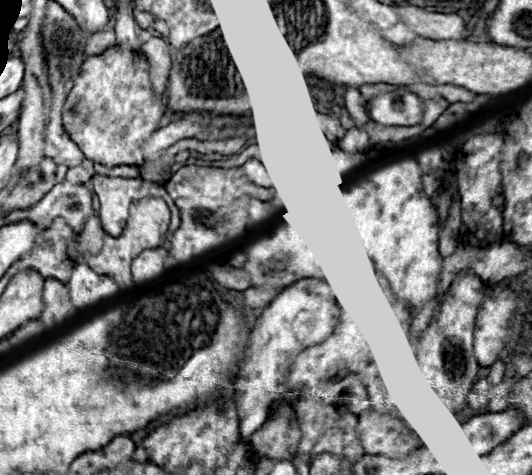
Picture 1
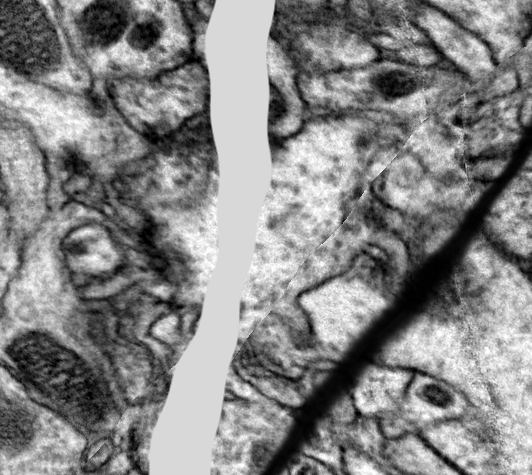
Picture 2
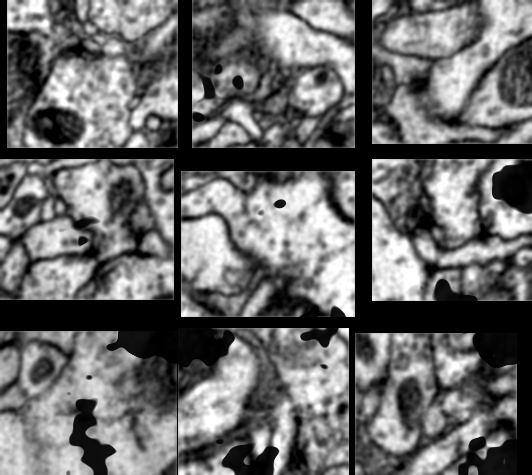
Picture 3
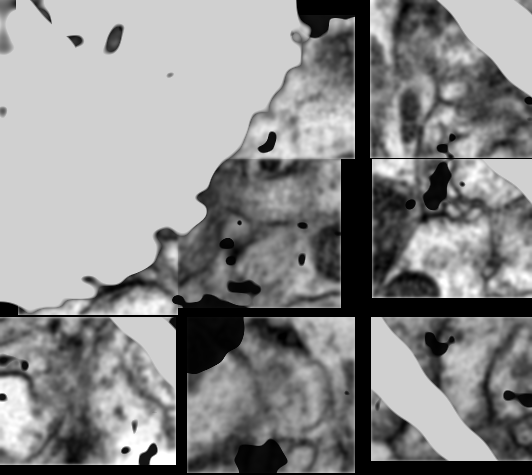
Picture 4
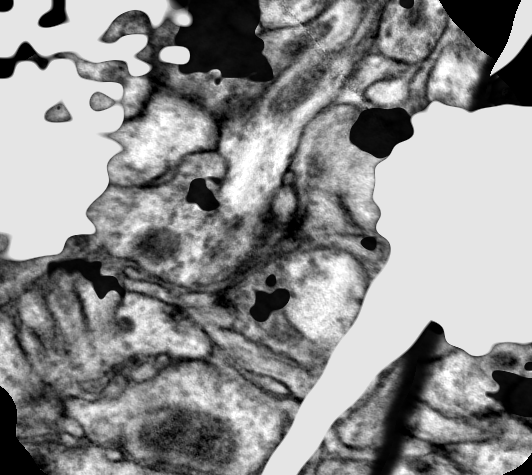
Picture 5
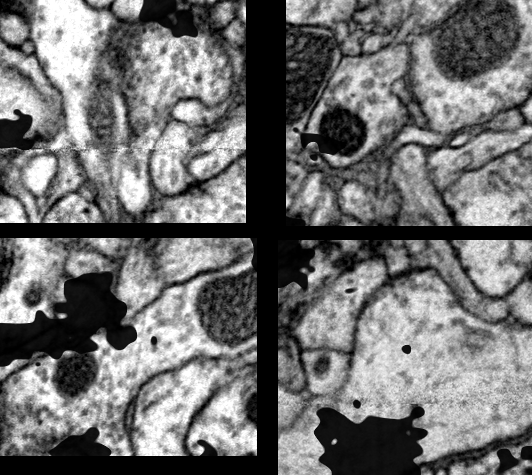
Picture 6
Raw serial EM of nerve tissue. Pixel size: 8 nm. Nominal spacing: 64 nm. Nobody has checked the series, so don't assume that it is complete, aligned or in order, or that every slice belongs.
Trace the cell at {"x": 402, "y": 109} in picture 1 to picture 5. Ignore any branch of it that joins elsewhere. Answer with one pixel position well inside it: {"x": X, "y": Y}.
{"x": 141, "y": 323}

